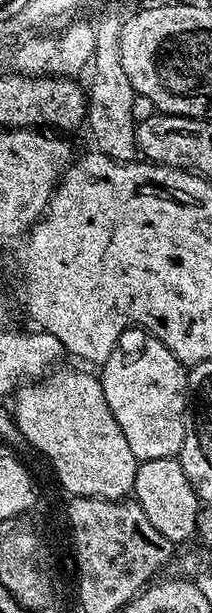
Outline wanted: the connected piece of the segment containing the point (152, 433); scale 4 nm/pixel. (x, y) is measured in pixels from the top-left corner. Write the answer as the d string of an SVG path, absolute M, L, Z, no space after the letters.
M131 328L119 336L117 346L108 360L101 363L100 370L104 400L108 400L108 408L112 408L116 424L120 424L120 432L124 432L128 448L132 448L132 456L136 456L139 462L178 458L188 429L188 370L183 362L172 356L170 349L153 334L141 328Z

